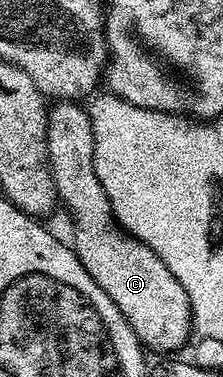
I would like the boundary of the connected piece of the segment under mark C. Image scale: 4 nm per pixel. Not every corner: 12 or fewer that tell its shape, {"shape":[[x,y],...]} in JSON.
{"shape":[[88,109],[47,110],[75,257],[144,349],[193,336],[185,286],[119,227]]}

